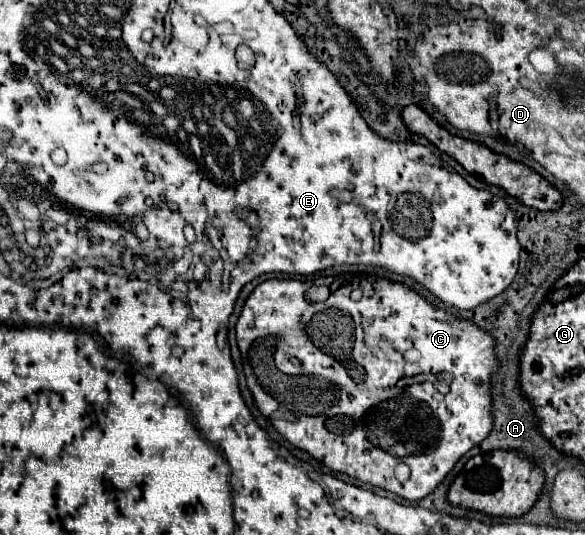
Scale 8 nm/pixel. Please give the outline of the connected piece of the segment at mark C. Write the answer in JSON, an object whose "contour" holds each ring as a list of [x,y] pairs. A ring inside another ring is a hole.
{"contour":[[[377,277],[373,283],[359,283],[363,287],[363,299],[361,301],[351,301],[351,291],[357,287],[357,281],[351,279],[343,279],[343,283],[339,287],[331,289],[331,295],[327,301],[323,303],[309,303],[305,299],[305,291],[309,289],[309,281],[297,281],[297,279],[269,279],[263,281],[261,285],[257,285],[253,289],[253,293],[249,295],[249,299],[245,301],[245,307],[241,311],[241,319],[237,321],[237,345],[241,349],[243,355],[243,371],[247,377],[247,385],[253,393],[253,399],[259,407],[259,411],[271,421],[271,425],[295,447],[307,451],[309,455],[313,455],[317,461],[323,461],[331,471],[341,471],[347,473],[353,479],[359,479],[363,483],[371,483],[375,487],[387,489],[403,499],[409,501],[419,501],[423,497],[427,497],[429,493],[435,491],[435,487],[445,479],[445,475],[453,469],[453,465],[459,461],[459,457],[463,457],[467,451],[471,451],[475,445],[479,445],[489,431],[493,429],[493,401],[491,401],[491,377],[497,371],[497,357],[495,357],[495,339],[479,329],[473,321],[467,319],[455,319],[451,313],[433,307],[425,297],[421,297],[419,293],[415,293],[411,287],[397,283],[397,281],[389,281],[385,277]],[[409,349],[417,349],[421,359],[417,363],[407,363],[405,361],[405,353]],[[357,363],[363,371],[355,371]],[[447,371],[451,373],[451,383],[449,383],[449,393],[443,395],[435,389],[435,385],[427,379],[427,377],[437,377],[435,373]],[[399,463],[407,463],[411,467],[411,477],[409,481],[405,481],[403,485],[395,479],[395,465]]]}

